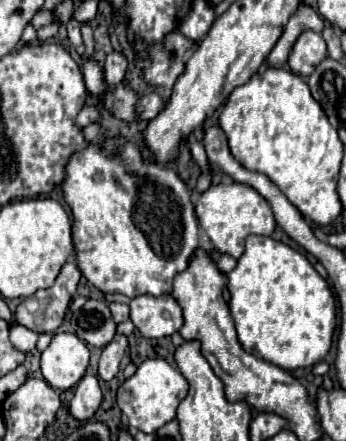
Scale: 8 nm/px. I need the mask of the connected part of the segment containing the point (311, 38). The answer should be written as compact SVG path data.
M305 30L291 48L289 66L295 74L309 76L325 56L327 56L327 46L323 36L313 30Z

